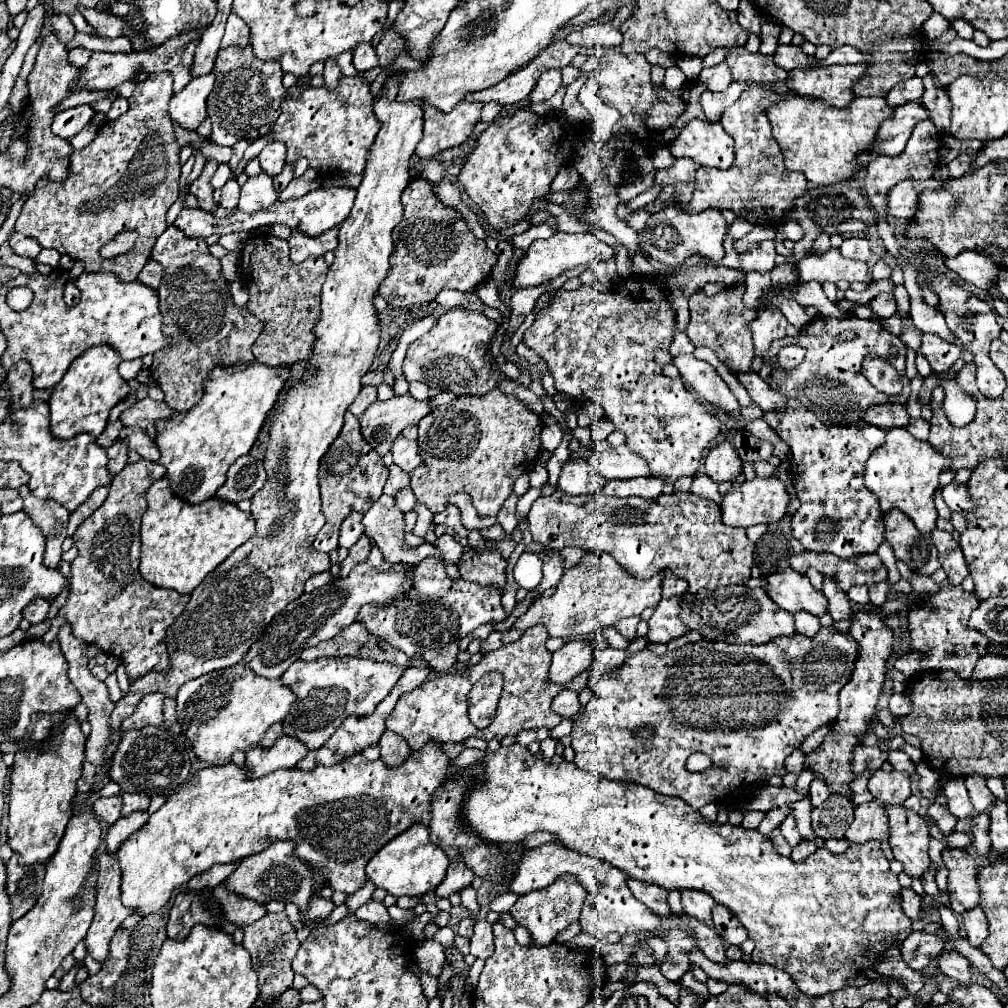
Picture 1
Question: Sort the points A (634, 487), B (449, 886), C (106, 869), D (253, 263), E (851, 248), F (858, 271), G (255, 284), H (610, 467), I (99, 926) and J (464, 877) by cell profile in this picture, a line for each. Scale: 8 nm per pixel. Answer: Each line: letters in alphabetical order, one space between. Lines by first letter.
A
B J
C I
D G
E
F
H

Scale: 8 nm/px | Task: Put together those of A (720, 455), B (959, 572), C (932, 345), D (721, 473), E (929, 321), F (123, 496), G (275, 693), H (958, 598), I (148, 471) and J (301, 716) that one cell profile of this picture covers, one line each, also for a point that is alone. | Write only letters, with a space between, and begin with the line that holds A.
A D
B
C
E
F I
G
H
J

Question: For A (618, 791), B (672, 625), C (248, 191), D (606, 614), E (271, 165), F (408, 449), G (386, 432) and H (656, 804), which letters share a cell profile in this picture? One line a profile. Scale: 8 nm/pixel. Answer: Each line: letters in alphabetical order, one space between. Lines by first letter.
A H
B
C
D
E
F
G

